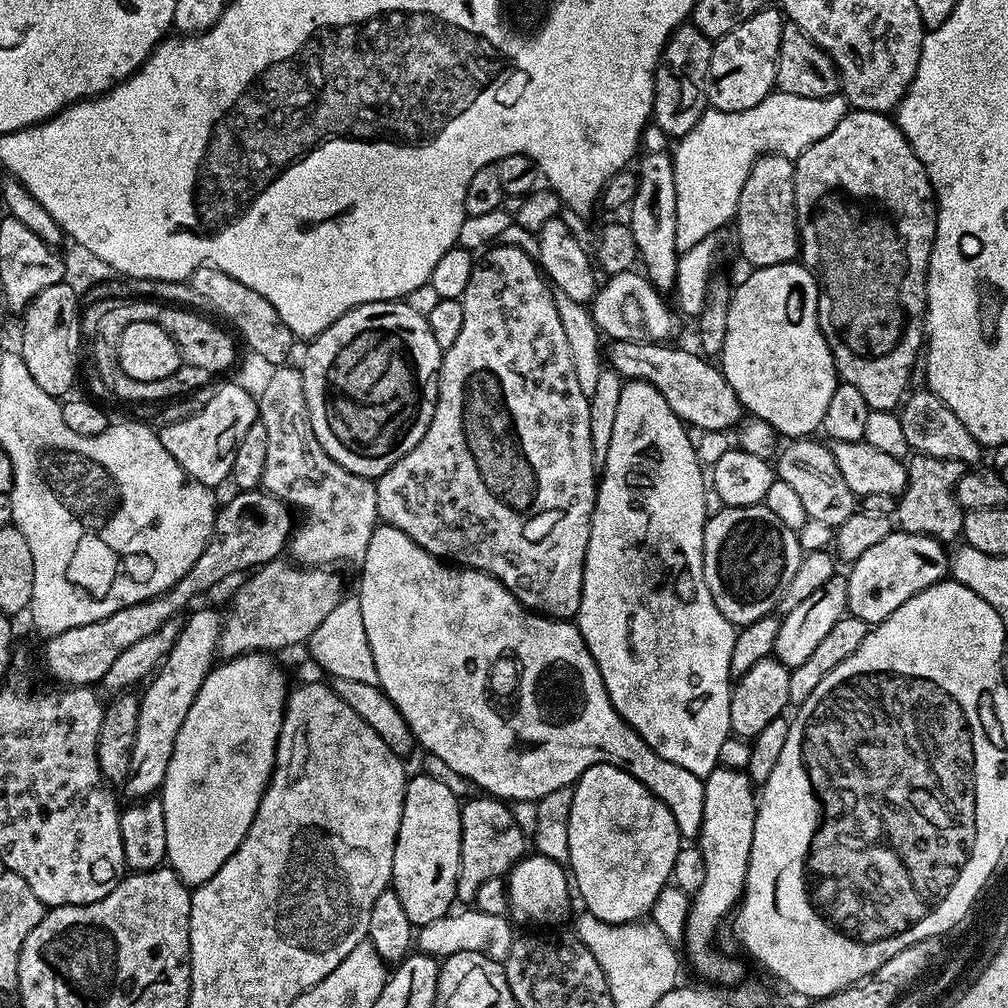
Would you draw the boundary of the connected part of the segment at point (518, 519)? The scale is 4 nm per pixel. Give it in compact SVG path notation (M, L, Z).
M492 246L483 255L485 256L479 257L476 260L474 270L470 274L470 282L466 285L464 295L459 299L462 306L462 330L458 334L458 339L454 342L454 346L445 348L442 352L442 359L440 361L440 393L436 399L434 418L430 422L426 434L422 434L422 442L418 442L418 446L414 446L414 450L410 450L398 462L394 462L394 466L390 466L390 470L383 472L375 481L376 497L378 498L376 514L383 523L402 530L402 534L406 534L414 542L418 542L418 546L422 546L422 550L426 550L430 555L447 558L456 566L476 568L480 572L490 574L498 582L502 582L502 586L506 586L506 590L514 593L525 608L538 612L542 616L550 616L554 620L572 620L576 613L579 612L580 603L582 602L582 578L584 577L584 563L586 562L586 546L590 542L592 511L596 505L596 490L598 487L598 466L594 462L594 454L590 446L590 406L588 405L588 397L582 394L581 387L578 386L574 361L570 354L570 342L566 342L566 330L562 330L562 318L558 318L558 306L552 297L553 289L550 287L544 273L541 272L539 263L537 263L533 256L526 254L522 249L511 246Z

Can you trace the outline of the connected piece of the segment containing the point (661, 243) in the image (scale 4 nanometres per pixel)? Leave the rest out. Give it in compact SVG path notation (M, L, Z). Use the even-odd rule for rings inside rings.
M650 124L644 129L641 143L647 151L641 153L640 164L636 166L636 192L628 207L628 225L634 235L644 275L656 289L667 292L674 287L680 255L677 246L677 188L668 151L670 138L660 127ZM667 146L668 149L665 151Z

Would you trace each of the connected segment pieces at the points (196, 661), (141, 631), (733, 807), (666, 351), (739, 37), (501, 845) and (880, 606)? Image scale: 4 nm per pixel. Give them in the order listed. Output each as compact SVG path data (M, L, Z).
M200 608L188 621L185 619L168 656L147 681L148 689L140 696L138 734L130 754L130 770L122 785L123 791L128 791L133 801L155 797L163 789L166 766L170 766L170 754L178 730L182 730L182 722L186 722L186 714L190 706L194 706L194 698L198 698L198 690L202 690L202 682L217 659L221 623L221 613L212 608Z
M240 490L228 501L219 505L216 521L212 527L210 538L198 554L198 562L186 570L186 574L170 590L159 592L154 598L138 602L134 606L128 606L110 614L110 618L102 618L102 622L90 622L86 626L74 626L74 630L66 630L57 636L47 637L44 644L44 664L48 667L48 672L53 676L55 683L60 686L96 686L103 681L106 670L114 666L118 659L118 654L126 650L126 646L134 646L142 638L150 638L167 620L175 620L181 614L180 611L191 602L195 596L200 596L203 592L208 592L219 580L224 580L227 576L232 576L235 572L247 573L255 570L262 564L268 564L281 555L280 552L289 547L290 537L294 531L294 519L292 520L293 509L285 504L277 496L271 496L263 490Z
M718 766L709 776L703 777L702 791L702 818L700 819L700 831L698 833L698 845L700 844L700 860L704 863L704 877L700 880L700 889L691 897L688 910L687 928L684 931L683 947L688 947L688 960L692 968L700 976L705 976L705 981L716 986L732 986L744 976L744 968L736 960L723 956L712 949L712 943L716 940L716 931L724 920L724 915L731 913L739 905L744 894L744 883L748 873L750 862L750 846L754 842L754 822L758 807L758 792L748 777L747 771L738 768L725 768Z
M613 340L606 348L606 362L621 379L650 381L685 424L699 428L702 432L733 429L741 421L744 411L733 387L726 382L723 371L695 351L676 350L672 346Z
M769 6L746 18L742 26L734 26L730 34L713 43L708 71L708 103L711 107L723 112L750 110L773 92L778 70L778 46L782 42L785 23L781 9Z
M476 795L473 800L465 799L460 809L460 869L456 879L456 900L464 906L475 901L479 887L489 878L507 877L526 855L526 837L511 807L497 797Z
M894 530L882 538L882 542L870 546L862 558L851 561L849 568L852 569L846 572L848 612L871 626L890 618L890 614L894 614L902 602L923 588L945 579L950 572L950 556L945 545L932 536Z

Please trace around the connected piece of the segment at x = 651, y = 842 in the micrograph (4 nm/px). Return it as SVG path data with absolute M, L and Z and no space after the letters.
M609 764L590 766L590 770L586 770L576 781L572 794L566 864L575 891L580 891L580 900L585 904L586 912L612 924L643 921L651 913L659 892L669 886L676 859L680 856L682 837L674 822L674 814L670 814L666 805L645 784Z

